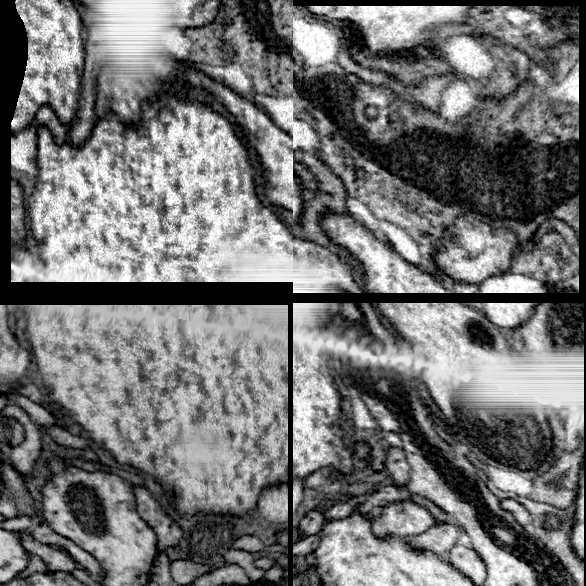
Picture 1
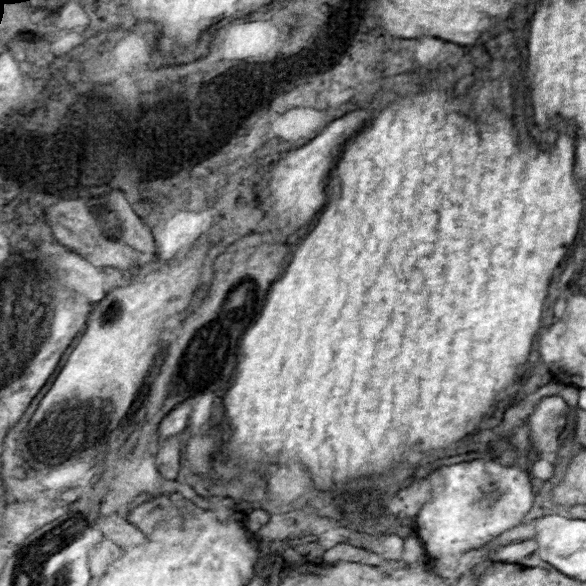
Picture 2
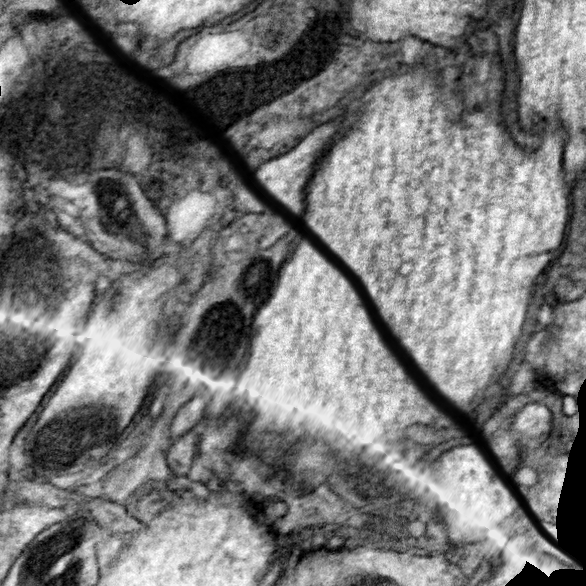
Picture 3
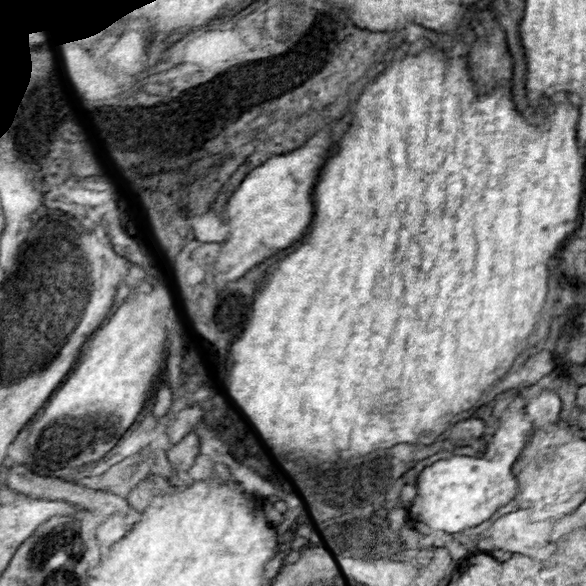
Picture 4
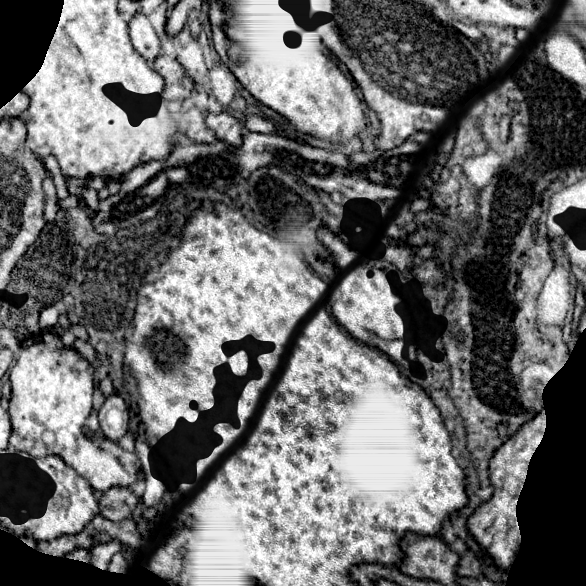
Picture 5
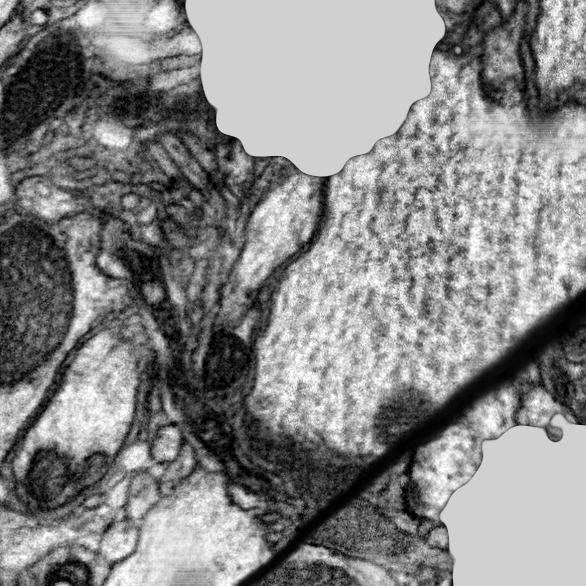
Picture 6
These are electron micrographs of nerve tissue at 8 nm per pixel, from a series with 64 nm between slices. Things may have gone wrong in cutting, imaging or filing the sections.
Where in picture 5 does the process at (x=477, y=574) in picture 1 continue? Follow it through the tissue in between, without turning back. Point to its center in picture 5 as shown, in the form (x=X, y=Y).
(x=148, y=45)

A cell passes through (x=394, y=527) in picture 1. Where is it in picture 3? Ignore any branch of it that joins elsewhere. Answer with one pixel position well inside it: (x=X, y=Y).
(x=147, y=504)

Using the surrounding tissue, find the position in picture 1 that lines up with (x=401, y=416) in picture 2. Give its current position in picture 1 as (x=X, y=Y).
(x=170, y=427)

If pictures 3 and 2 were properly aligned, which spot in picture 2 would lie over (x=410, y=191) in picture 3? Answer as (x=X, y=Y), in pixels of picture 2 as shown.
(x=423, y=187)

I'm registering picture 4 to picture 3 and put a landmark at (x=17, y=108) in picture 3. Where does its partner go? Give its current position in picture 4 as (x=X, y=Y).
(x=27, y=129)

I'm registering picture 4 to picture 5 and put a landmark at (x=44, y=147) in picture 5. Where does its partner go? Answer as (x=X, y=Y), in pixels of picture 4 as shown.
(x=259, y=576)

